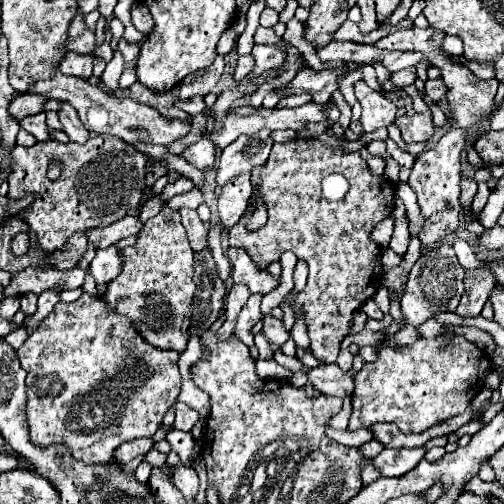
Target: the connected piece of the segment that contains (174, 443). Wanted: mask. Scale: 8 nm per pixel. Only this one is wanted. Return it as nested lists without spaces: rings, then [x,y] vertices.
[[[170,430],[166,434],[166,440],[170,442],[172,450],[182,458],[182,464],[190,464],[190,456],[194,452],[194,438],[190,432],[182,432],[182,430]]]

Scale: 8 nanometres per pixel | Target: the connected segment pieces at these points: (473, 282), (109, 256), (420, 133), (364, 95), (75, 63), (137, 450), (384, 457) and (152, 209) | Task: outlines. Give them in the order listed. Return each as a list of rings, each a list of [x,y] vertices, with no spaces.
[[[484,262],[478,268],[466,270],[464,286],[466,286],[464,288],[464,296],[460,298],[456,314],[458,316],[478,316],[482,312],[484,302],[488,300],[490,292],[496,286],[496,276]]]
[[[106,248],[106,250],[96,250],[96,256],[92,260],[92,266],[88,272],[94,276],[98,284],[108,284],[120,274],[120,252],[118,248]]]
[[[430,110],[424,114],[414,114],[414,116],[402,116],[396,120],[396,126],[402,132],[402,140],[406,144],[418,144],[420,140],[428,140],[434,132],[432,116]]]
[[[358,80],[354,84],[354,92],[358,102],[362,104],[362,118],[360,124],[364,132],[372,132],[376,128],[388,126],[394,122],[396,106],[392,100],[388,100],[384,94],[372,90],[364,80]]]
[[[68,52],[64,60],[60,60],[60,70],[64,74],[74,74],[80,78],[88,78],[92,74],[92,56],[90,54],[76,54]]]
[[[138,438],[132,442],[124,442],[120,444],[120,448],[116,448],[112,460],[114,464],[120,464],[120,468],[124,468],[126,472],[134,472],[142,462],[142,456],[152,448],[152,444],[154,444],[152,438]]]
[[[384,448],[376,458],[372,458],[372,464],[376,470],[380,470],[382,476],[396,478],[410,472],[424,458],[424,454],[424,448]]]
[[[154,196],[152,200],[148,200],[148,202],[144,202],[142,206],[140,206],[140,214],[138,214],[138,220],[144,224],[146,220],[150,220],[152,216],[156,216],[158,214],[158,210],[162,208],[164,204],[162,204],[162,200],[158,198],[158,196]]]

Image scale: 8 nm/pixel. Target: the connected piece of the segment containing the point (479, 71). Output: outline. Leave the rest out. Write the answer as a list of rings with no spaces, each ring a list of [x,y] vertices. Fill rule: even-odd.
[[[460,56],[458,60],[464,62],[476,76],[480,76],[480,80],[490,80],[490,78],[494,78],[494,68],[492,68],[492,66],[488,66],[488,64],[478,64],[478,62],[468,62],[464,56]]]

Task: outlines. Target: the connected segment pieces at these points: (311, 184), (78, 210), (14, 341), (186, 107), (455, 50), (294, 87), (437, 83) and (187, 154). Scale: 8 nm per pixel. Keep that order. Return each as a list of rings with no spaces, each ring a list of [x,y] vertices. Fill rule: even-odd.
[[[296,138],[286,144],[274,144],[272,156],[264,162],[264,166],[252,168],[250,176],[252,176],[250,180],[252,180],[256,192],[260,194],[260,198],[266,204],[268,222],[260,230],[250,232],[246,228],[246,224],[252,216],[252,206],[248,206],[246,212],[242,214],[242,218],[228,230],[228,242],[232,248],[244,248],[260,270],[266,270],[268,264],[278,262],[286,250],[294,252],[300,260],[304,260],[308,264],[308,268],[310,268],[308,284],[304,286],[304,290],[300,294],[292,296],[292,310],[294,310],[296,318],[300,318],[300,314],[298,314],[300,310],[304,312],[302,318],[308,328],[312,354],[326,364],[336,362],[336,356],[340,352],[340,342],[344,340],[344,336],[348,336],[348,328],[352,324],[352,314],[368,298],[372,298],[376,294],[376,290],[380,288],[380,276],[382,276],[380,256],[382,256],[382,252],[380,252],[380,246],[370,238],[370,232],[374,230],[374,226],[378,222],[382,222],[386,216],[392,214],[394,186],[384,176],[374,176],[366,164],[366,160],[358,152],[344,154],[340,148],[324,146],[322,142],[312,140],[312,138],[310,140]],[[332,172],[344,174],[350,184],[348,194],[340,202],[330,202],[322,196],[322,188],[320,188],[322,178]]]
[[[92,134],[86,144],[76,144],[76,142],[62,144],[56,140],[46,140],[46,142],[36,142],[30,148],[16,146],[12,150],[12,164],[10,164],[10,172],[8,172],[8,184],[10,184],[8,198],[20,200],[20,196],[28,196],[28,194],[36,196],[36,200],[24,212],[20,212],[16,216],[26,220],[26,224],[30,226],[30,232],[36,234],[42,250],[54,252],[66,244],[68,236],[72,236],[76,232],[84,232],[88,228],[108,226],[108,224],[124,218],[128,210],[138,208],[142,198],[152,192],[152,188],[148,188],[148,184],[144,184],[144,176],[148,174],[148,164],[154,164],[154,160],[150,156],[146,156],[144,152],[136,150],[132,144],[126,144],[124,140],[120,140],[116,136]],[[52,160],[60,162],[60,170],[62,170],[60,178],[56,178],[56,180],[48,178],[48,168],[50,168]]]
[[[19,328],[11,333],[9,333],[6,337],[5,340],[12,346],[14,350],[18,350],[20,346],[27,340],[28,338],[28,333],[24,328]]]
[[[174,94],[174,104],[178,106],[178,108],[182,108],[184,112],[188,112],[188,114],[200,114],[204,108],[206,108],[206,104],[204,104],[204,98],[202,96],[192,96],[192,104],[186,104],[186,100],[184,102],[180,102],[178,100],[178,96]]]
[[[446,36],[444,38],[444,50],[452,56],[460,56],[462,54],[462,40],[458,36]]]
[[[304,66],[298,70],[298,74],[282,88],[274,90],[278,96],[290,96],[290,94],[302,94],[308,92],[312,94],[312,100],[322,104],[328,102],[332,92],[336,90],[336,78],[334,78],[334,70],[322,70],[316,72],[310,66]]]
[[[440,78],[426,80],[426,82],[424,82],[424,88],[426,88],[424,94],[426,94],[430,100],[436,100],[436,102],[438,102],[438,100],[444,98],[444,88],[446,88],[446,86],[444,86],[444,82],[442,82]]]
[[[204,136],[202,140],[198,140],[196,144],[184,148],[184,152],[180,154],[182,158],[186,158],[192,166],[196,166],[198,170],[210,168],[214,164],[214,146],[208,140],[208,136]]]

